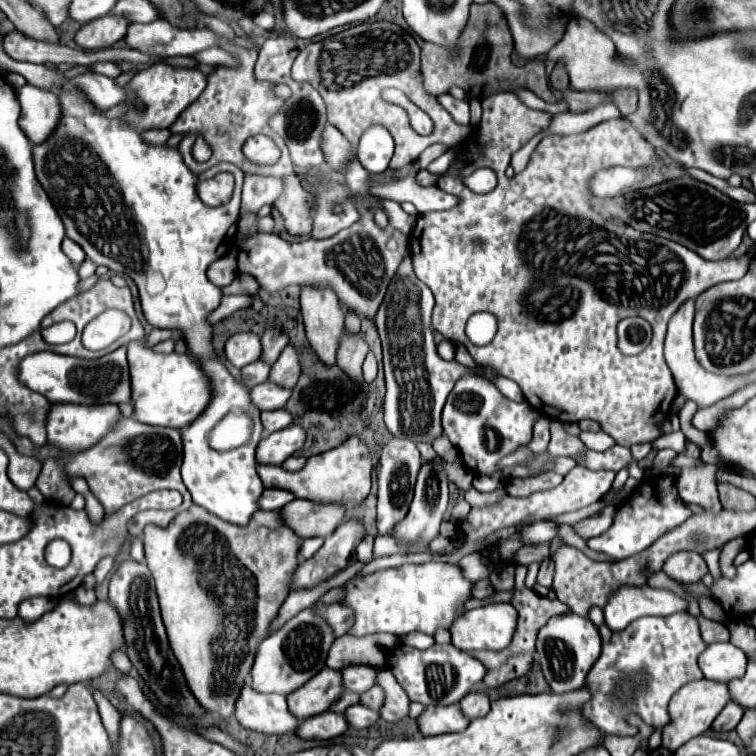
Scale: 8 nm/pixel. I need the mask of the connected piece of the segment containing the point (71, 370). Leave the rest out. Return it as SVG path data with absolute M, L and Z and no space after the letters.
M120 347L92 361L84 361L78 357L62 357L50 351L34 353L20 363L20 381L32 391L42 393L50 403L102 405L102 403L128 403L132 399L126 347Z

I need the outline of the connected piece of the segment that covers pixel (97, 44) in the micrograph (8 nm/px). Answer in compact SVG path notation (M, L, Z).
M104 15L94 19L76 33L76 43L82 49L104 49L112 47L116 41L126 37L126 31L132 23L120 15Z

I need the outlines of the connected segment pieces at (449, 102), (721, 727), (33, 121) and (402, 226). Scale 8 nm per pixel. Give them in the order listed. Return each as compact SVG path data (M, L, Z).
M448 93L446 95L440 95L438 101L452 115L452 119L458 125L470 125L470 107L468 107L468 103L458 103L458 99L454 99Z
M730 701L730 703L722 709L722 713L716 717L716 721L712 723L712 729L714 729L714 731L730 731L730 729L734 729L734 727L740 723L742 715L744 715L744 709L742 709L738 703Z
M28 83L16 89L16 95L22 107L20 127L32 143L40 143L40 139L46 139L48 131L56 127L56 119L60 119L58 97L52 91Z
M380 199L380 205L384 209L384 213L388 215L388 221L390 221L390 227L396 229L396 231L402 231L404 235L410 235L416 227L416 215L408 215L400 203L394 203L394 201L388 201L388 199Z

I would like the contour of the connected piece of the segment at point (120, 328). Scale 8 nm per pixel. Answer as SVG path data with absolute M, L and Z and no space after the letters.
M104 311L96 319L92 319L82 333L82 345L90 351L100 351L110 347L116 339L120 339L130 327L128 315L124 311Z

